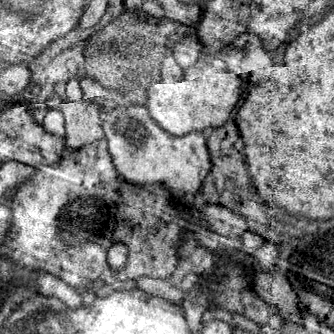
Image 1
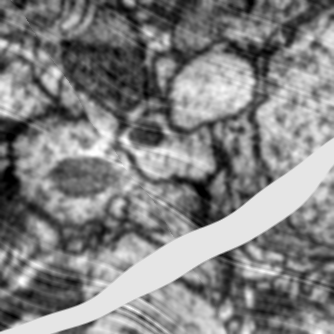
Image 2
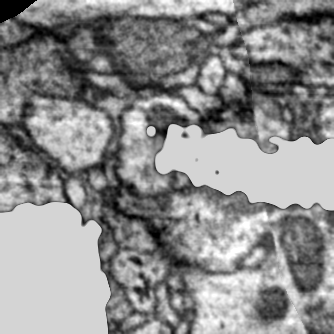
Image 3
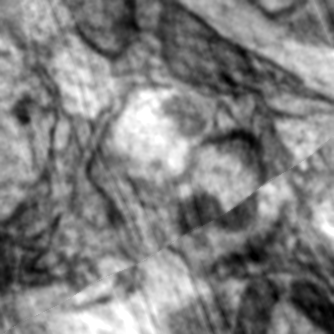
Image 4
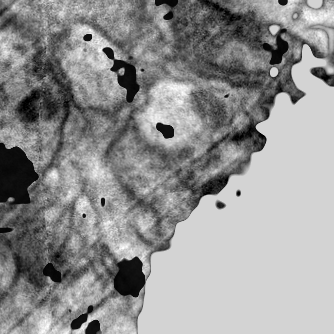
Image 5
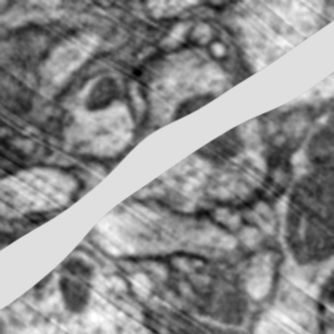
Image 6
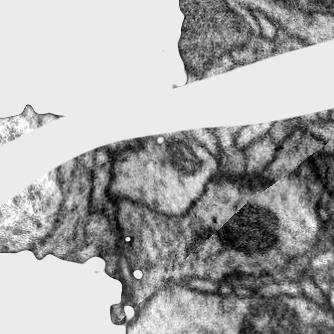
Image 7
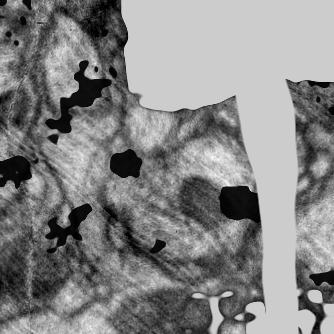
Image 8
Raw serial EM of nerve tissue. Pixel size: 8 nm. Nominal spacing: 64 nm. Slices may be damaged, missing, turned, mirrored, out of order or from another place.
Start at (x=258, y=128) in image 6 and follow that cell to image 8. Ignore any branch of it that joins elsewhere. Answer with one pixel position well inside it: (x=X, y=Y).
(x=205, y=203)

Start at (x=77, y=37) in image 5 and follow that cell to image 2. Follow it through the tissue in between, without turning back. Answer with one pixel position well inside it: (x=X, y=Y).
(x=211, y=86)

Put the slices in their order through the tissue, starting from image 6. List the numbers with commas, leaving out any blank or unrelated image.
6, 8, 5, 4, 3, 7, 2, 1

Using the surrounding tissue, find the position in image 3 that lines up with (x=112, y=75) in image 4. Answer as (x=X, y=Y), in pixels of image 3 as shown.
(x=89, y=113)

